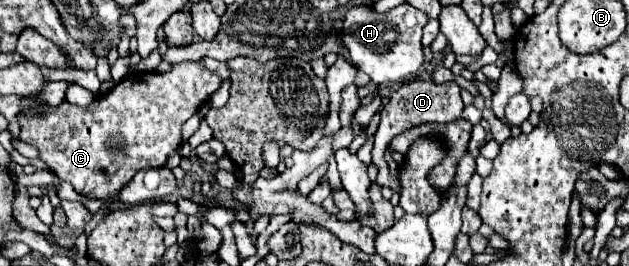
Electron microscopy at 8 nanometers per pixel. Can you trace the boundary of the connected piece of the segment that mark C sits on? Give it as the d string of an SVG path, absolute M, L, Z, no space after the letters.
M183 61L175 65L169 73L137 73L117 84L115 88L100 95L87 107L75 107L63 101L59 107L45 107L45 117L21 117L21 135L23 143L35 145L39 157L47 167L59 177L69 181L75 191L87 199L109 201L113 199L137 171L147 167L163 167L169 153L177 151L181 145L181 125L197 113L197 109L207 103L213 93L219 91L223 79L211 73L207 67L195 61Z

